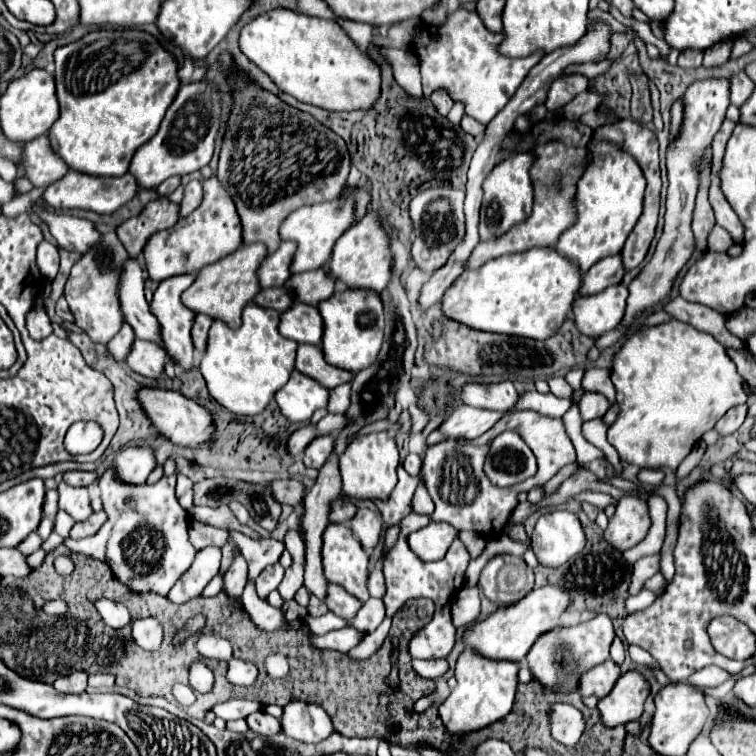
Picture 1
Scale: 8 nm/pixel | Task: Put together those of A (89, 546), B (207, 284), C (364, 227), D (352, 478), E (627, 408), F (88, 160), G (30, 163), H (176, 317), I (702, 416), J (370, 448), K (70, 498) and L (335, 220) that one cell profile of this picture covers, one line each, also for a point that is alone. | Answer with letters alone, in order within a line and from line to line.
A
B
C
D J
E I
F
G
H
K
L

